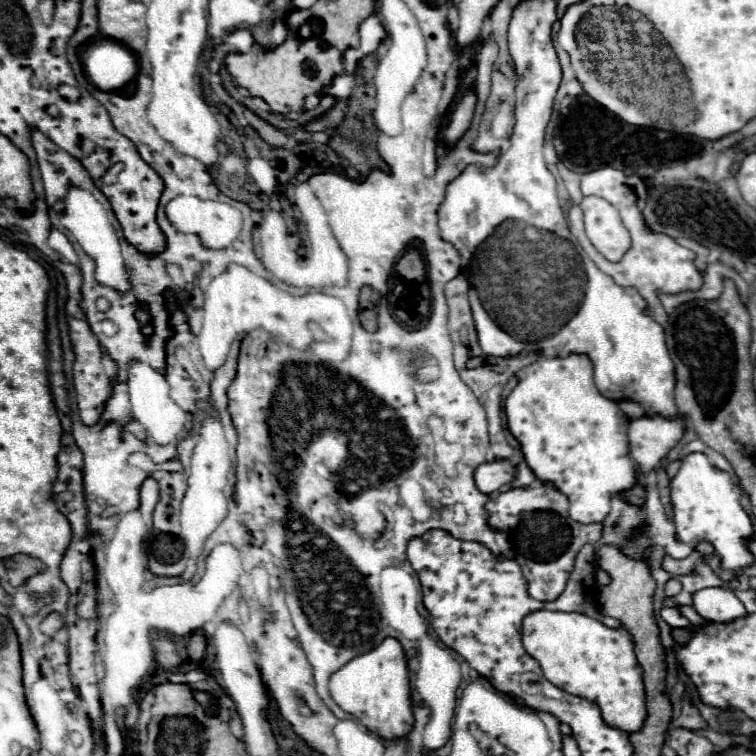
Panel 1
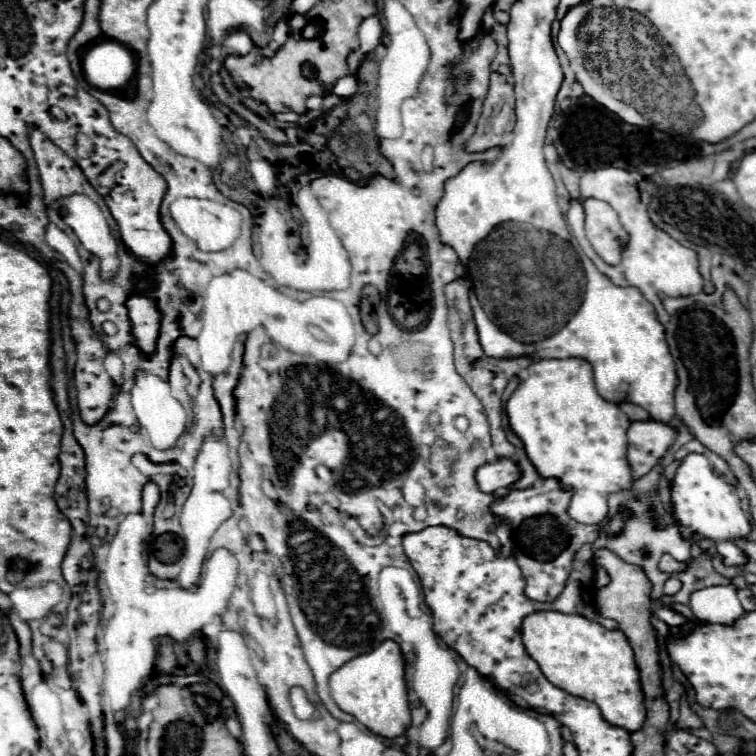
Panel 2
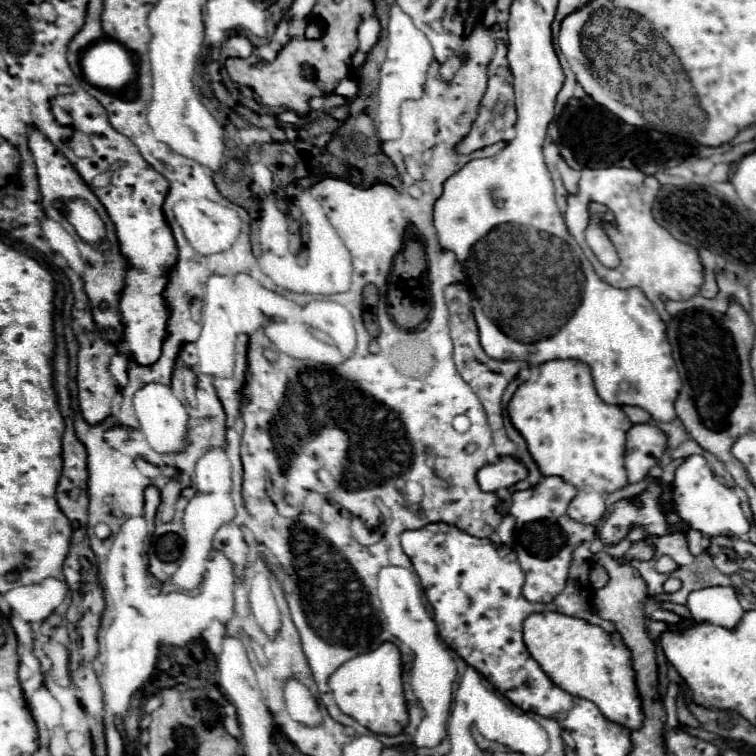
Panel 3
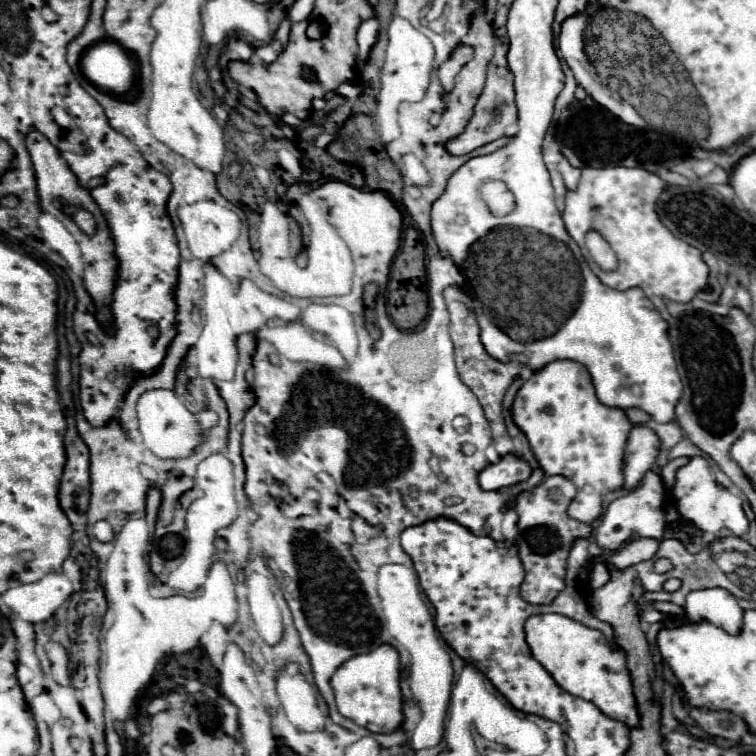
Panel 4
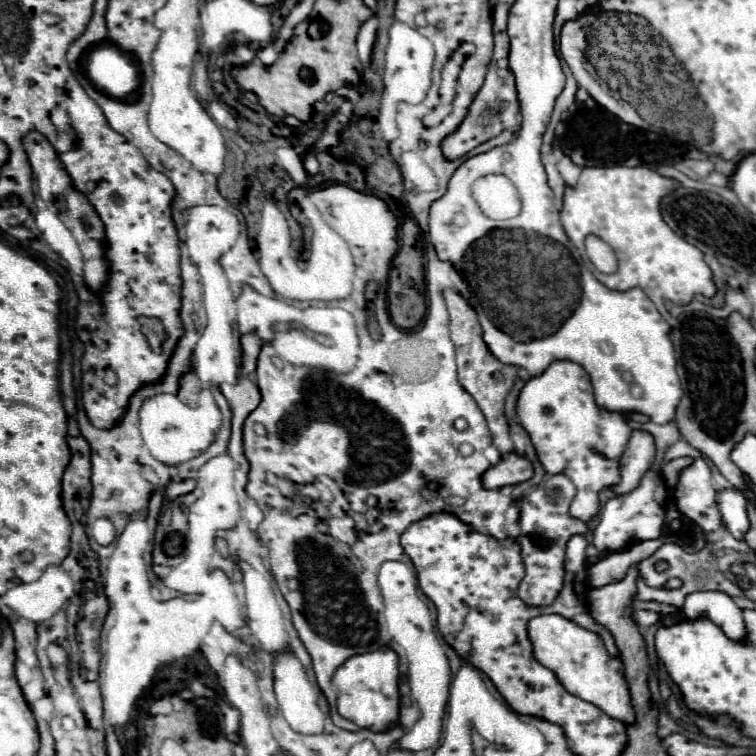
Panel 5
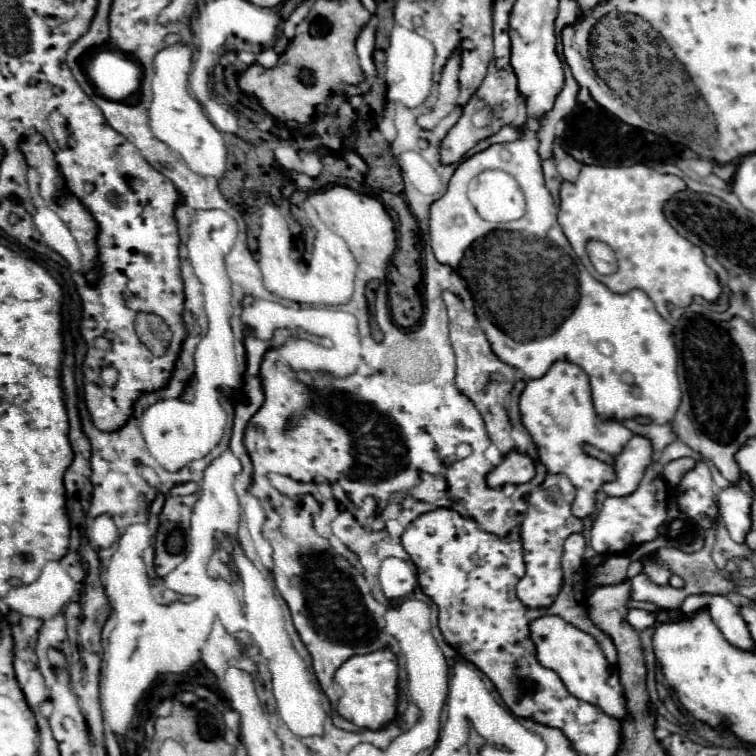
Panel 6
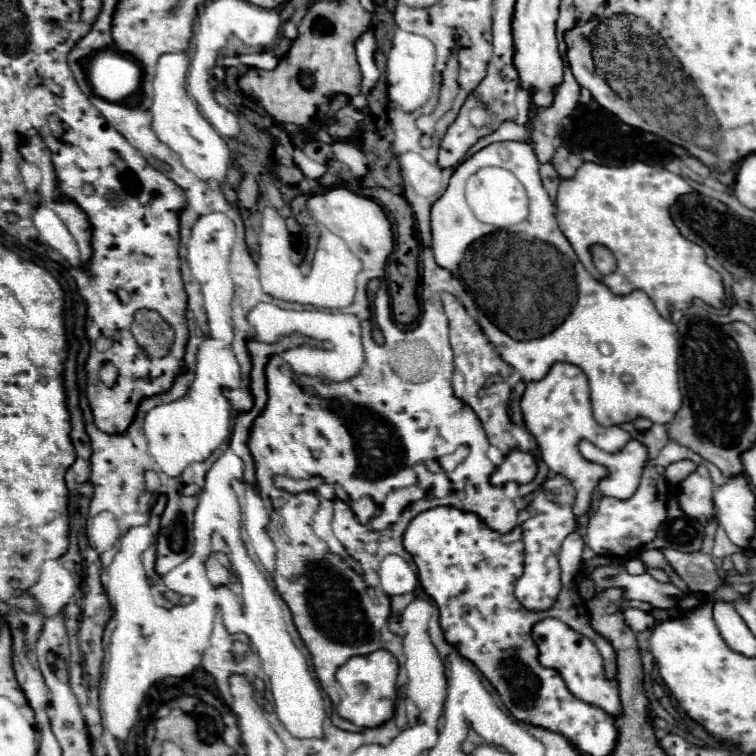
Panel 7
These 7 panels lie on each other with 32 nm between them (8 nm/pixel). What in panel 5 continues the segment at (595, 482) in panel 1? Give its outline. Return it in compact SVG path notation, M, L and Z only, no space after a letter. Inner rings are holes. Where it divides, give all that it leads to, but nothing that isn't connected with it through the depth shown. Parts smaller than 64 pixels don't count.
M556 360L540 376L532 376L524 384L516 400L516 418L518 424L528 432L536 456L544 466L546 474L572 476L572 482L578 492L570 505L570 515L582 522L590 522L600 512L600 492L620 484L620 456L626 448L628 436L632 434L626 416L620 412L610 412L596 404L590 376L580 364L574 364L570 360Z

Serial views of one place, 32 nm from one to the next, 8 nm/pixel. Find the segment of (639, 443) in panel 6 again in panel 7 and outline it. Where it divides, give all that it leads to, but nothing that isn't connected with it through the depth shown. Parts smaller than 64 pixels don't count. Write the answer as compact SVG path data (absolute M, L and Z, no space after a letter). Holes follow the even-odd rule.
M582 440L580 452L586 460L604 464L610 470L610 476L598 484L598 490L604 496L628 498L636 492L644 466L648 464L648 448L640 440L630 440L618 454L604 454L594 444Z

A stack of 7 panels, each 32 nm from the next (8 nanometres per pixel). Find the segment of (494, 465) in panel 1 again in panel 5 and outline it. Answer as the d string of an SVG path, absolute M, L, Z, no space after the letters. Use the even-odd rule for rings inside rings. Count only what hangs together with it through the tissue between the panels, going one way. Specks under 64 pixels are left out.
M506 454L496 466L490 466L484 474L482 474L482 486L486 490L498 490L504 486L512 486L512 484L520 484L528 478L532 478L534 470L532 464L518 454Z

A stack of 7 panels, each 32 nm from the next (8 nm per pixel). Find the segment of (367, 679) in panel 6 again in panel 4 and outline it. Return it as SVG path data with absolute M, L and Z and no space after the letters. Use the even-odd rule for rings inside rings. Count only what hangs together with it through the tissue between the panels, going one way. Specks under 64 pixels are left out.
M382 644L380 648L368 652L368 654L358 654L352 660L346 660L330 678L330 684L334 688L336 704L342 716L352 718L356 724L368 728L374 734L390 734L402 728L404 724L404 712L402 712L402 690L400 690L400 656L398 650L390 644Z

